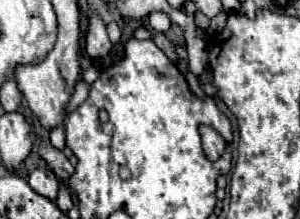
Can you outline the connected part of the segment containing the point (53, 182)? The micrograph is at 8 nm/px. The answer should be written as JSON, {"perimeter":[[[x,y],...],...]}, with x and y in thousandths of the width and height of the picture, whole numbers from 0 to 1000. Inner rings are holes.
{"perimeter":[[[113,772],[93,808],[93,836],[133,890],[153,890],[167,918],[187,918],[187,900],[193,900],[193,808],[167,772]]]}

